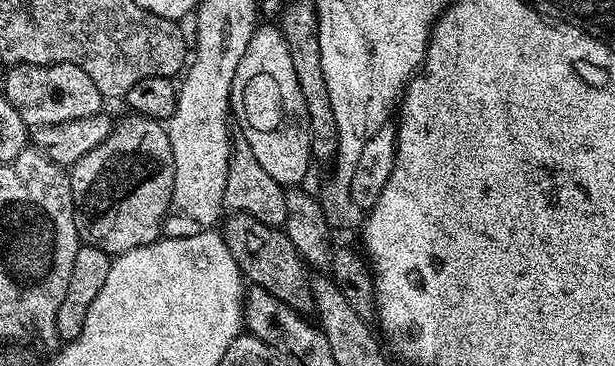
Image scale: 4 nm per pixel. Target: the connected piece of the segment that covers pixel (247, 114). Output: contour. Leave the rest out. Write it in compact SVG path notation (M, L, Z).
M259 26L240 65L236 65L236 77L232 81L230 109L237 130L248 137L252 145L252 157L284 189L297 188L310 171L310 117L308 105L304 105L304 93L300 93L300 81L296 81L296 68L292 65L292 53L288 53L288 41L277 26Z

